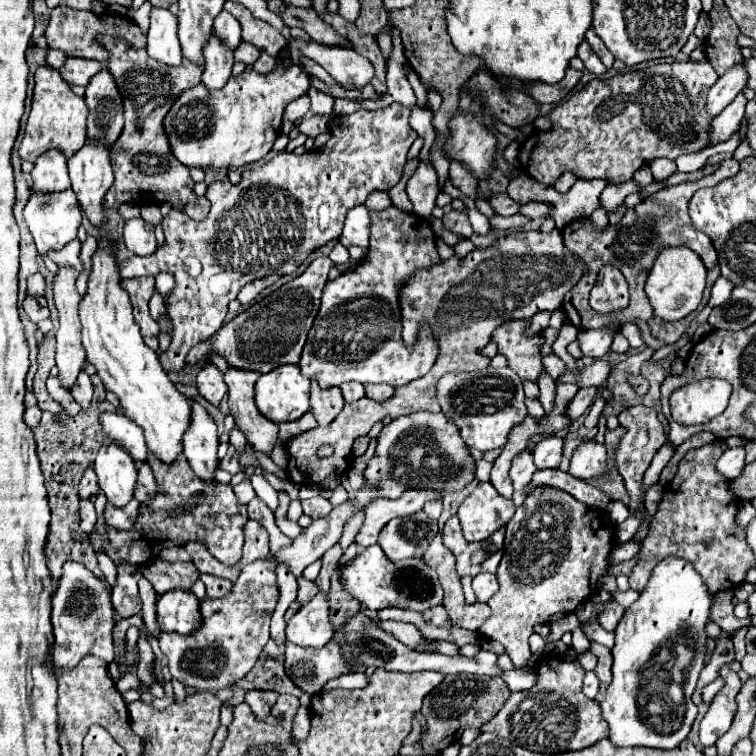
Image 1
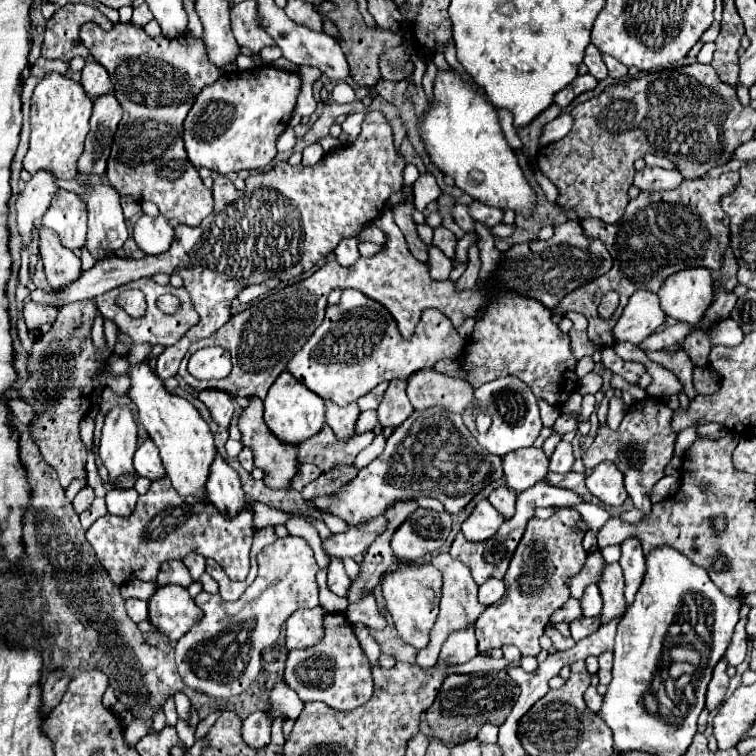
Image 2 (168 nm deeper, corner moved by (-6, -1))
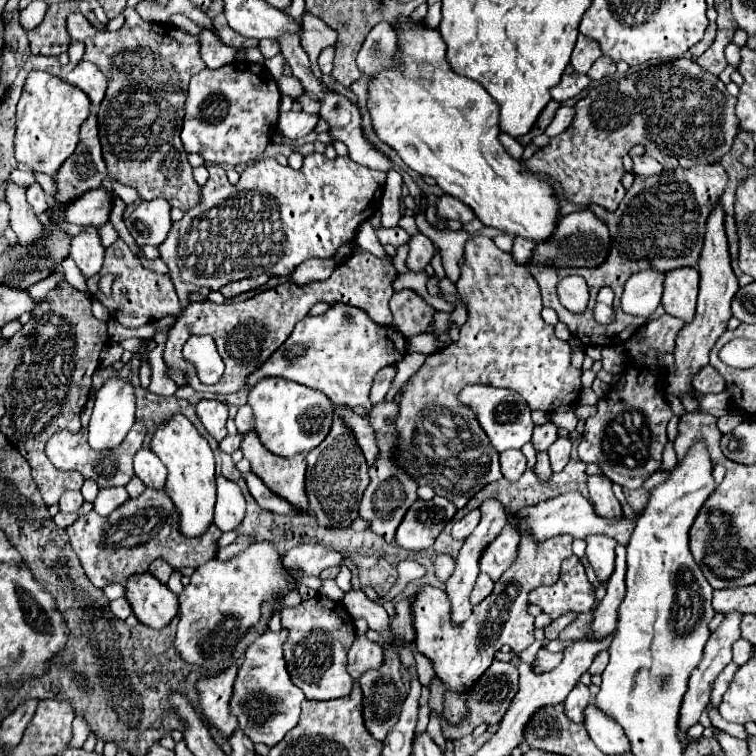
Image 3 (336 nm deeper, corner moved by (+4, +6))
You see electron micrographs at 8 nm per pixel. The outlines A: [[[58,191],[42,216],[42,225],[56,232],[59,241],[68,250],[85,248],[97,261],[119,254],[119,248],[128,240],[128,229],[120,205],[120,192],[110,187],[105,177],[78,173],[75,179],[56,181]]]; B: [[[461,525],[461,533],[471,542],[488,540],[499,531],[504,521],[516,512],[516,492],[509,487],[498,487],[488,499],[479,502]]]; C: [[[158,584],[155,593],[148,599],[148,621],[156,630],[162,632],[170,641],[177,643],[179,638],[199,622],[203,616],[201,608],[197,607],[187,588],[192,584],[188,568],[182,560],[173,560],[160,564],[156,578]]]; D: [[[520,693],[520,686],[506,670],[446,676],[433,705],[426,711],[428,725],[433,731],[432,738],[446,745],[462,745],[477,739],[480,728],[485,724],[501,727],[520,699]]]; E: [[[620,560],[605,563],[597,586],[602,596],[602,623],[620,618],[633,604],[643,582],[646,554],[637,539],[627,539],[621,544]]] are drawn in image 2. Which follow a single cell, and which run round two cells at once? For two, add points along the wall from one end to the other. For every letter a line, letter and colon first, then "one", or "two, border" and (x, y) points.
A: two, border (58, 189), (64, 188), (77, 192), (86, 204), (87, 231), (82, 246)
B: two, border (488, 498), (488, 501), (504, 520)
C: two, border (158, 586), (178, 584), (186, 589)
D: one
E: two, border (618, 562), (623, 575), (623, 596), (626, 607)

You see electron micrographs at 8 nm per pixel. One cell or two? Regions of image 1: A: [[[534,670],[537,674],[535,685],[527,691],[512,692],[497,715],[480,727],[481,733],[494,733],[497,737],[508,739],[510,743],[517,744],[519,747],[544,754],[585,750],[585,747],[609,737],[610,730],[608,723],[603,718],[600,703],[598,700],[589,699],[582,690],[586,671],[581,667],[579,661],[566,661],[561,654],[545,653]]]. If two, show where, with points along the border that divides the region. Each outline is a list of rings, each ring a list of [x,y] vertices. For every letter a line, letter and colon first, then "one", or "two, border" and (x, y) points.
A: one

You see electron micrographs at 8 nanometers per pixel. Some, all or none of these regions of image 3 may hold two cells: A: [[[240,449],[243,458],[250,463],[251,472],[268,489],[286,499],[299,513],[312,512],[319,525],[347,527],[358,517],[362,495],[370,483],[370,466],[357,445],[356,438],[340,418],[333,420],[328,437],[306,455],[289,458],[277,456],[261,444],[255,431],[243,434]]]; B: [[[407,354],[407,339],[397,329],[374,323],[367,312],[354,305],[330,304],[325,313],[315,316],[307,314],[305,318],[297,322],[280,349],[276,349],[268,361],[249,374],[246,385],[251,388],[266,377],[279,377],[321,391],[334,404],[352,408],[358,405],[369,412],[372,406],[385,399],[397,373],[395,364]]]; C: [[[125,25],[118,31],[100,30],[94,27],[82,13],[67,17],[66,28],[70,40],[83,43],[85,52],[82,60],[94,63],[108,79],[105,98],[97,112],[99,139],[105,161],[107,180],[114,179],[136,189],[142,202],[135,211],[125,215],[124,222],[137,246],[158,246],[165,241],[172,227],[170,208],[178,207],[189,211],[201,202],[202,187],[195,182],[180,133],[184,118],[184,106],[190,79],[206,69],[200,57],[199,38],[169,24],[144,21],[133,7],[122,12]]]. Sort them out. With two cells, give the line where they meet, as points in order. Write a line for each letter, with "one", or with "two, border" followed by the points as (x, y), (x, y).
A: two, border (305, 455), (304, 490), (309, 510)
B: two, border (394, 365), (388, 364), (374, 375), (368, 393), (368, 399), (372, 405)
C: two, border (142, 200), (160, 196), (170, 207)

